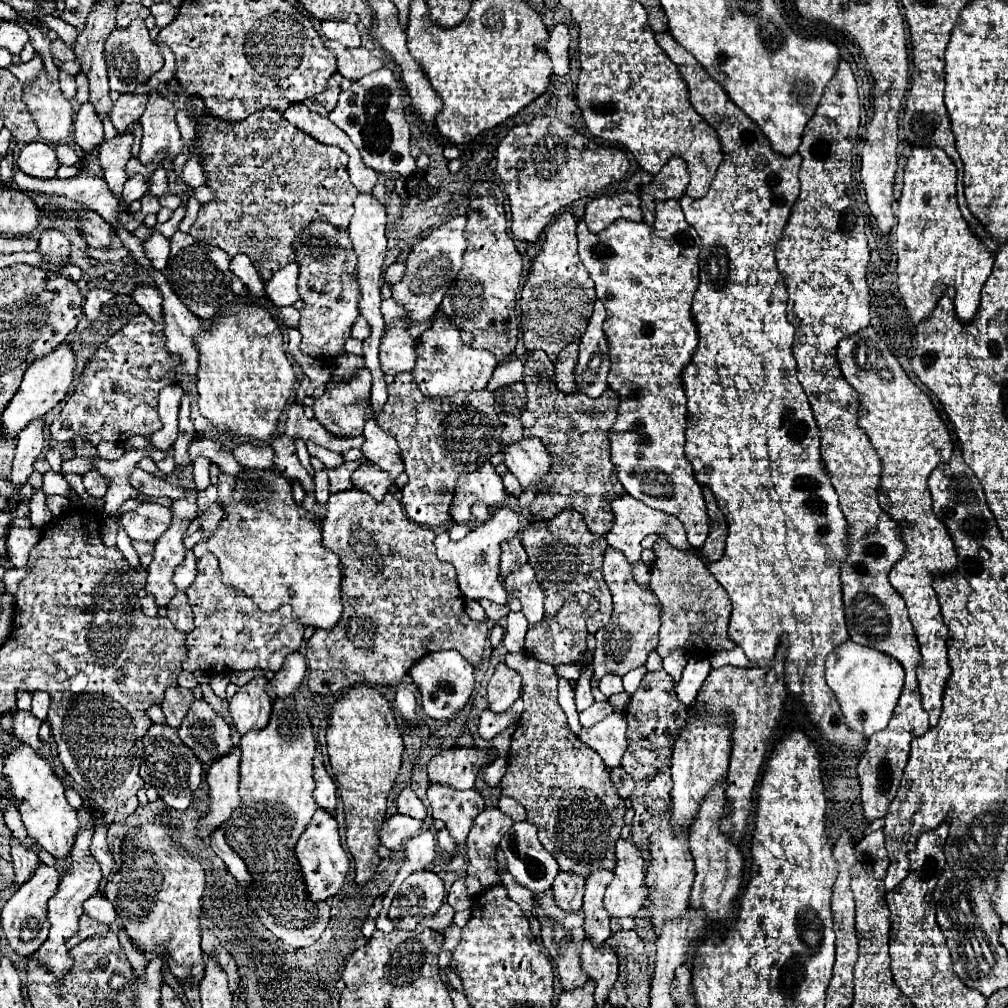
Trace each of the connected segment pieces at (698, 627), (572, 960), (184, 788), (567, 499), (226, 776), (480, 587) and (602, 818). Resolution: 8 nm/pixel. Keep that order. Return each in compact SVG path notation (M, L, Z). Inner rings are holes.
M662 536L654 544L654 554L656 554L656 560L652 564L650 588L658 596L658 600L662 604L662 628L660 628L660 644L658 644L656 652L662 658L666 658L676 648L692 650L694 646L702 646L702 654L712 656L712 652L734 648L732 642L728 640L728 632L726 632L728 618L730 618L730 600L728 600L728 594L724 592L720 582L710 574L710 570L706 568L704 560L700 556L696 556L694 550L678 550L676 546L672 546Z
M546 890L546 892L540 892L534 896L534 918L538 918L540 922L540 936L542 936L542 942L544 942L544 948L548 950L550 956L554 956L554 962L556 962L556 970L558 970L558 976L560 976L560 984L564 990L572 990L572 988L580 988L586 980L588 980L588 974L582 970L580 966L580 944L584 942L584 928L582 928L582 912L566 912L562 910L556 900L554 900L554 894L552 890Z
M154 724L148 730L148 736L144 736L144 754L140 762L140 776L142 780L156 788L158 796L164 800L164 804L172 810L186 810L192 802L194 790L202 782L202 764L200 760L186 748L186 744L178 738L178 732L170 726Z
M542 350L526 354L522 382L526 386L526 410L520 416L524 436L538 436L552 458L550 472L544 476L530 504L530 514L552 520L562 510L572 508L582 514L590 532L604 536L614 520L610 504L624 492L608 454L608 428L612 420L616 420L618 408L616 392L606 390L600 398L588 400L584 394L564 394L556 390L556 384L552 384L552 360L548 360Z
M236 746L230 754L220 758L210 766L206 774L210 790L210 808L206 816L198 822L196 836L206 840L214 830L218 830L232 810L240 804L238 794L238 766L240 766L240 748Z
M502 504L492 512L492 516L484 524L480 524L476 530L472 530L466 538L458 540L458 542L452 542L448 538L448 532L440 532L434 538L436 556L438 556L438 560L448 562L456 568L458 586L460 586L460 590L466 598L474 598L474 600L488 598L488 600L498 602L498 604L508 604L508 594L498 580L498 574L500 574L500 542L512 538L514 534L518 534L518 512L512 510L510 506Z
M506 654L506 664L522 676L522 694L524 714L512 734L512 746L508 754L508 770L500 782L502 794L520 802L528 812L528 822L538 826L538 836L544 848L558 860L562 872L576 872L588 876L596 868L614 870L614 844L620 838L624 826L626 804L616 792L608 768L600 756L582 744L566 724L566 714L558 704L558 676L552 664L538 662L536 658L526 658L526 654Z

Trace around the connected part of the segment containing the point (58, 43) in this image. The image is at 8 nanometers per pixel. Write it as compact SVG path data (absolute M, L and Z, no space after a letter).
M60 38L50 42L50 54L52 54L52 58L58 58L58 60L74 60L76 58L74 50L70 50Z

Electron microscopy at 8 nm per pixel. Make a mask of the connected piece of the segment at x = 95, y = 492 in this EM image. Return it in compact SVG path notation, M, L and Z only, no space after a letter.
M92 469L84 474L82 478L86 494L90 494L94 498L104 498L104 494L106 494L106 481L104 476L97 470Z

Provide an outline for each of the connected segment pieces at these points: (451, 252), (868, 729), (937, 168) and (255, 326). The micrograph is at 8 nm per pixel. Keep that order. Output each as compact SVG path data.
M456 216L448 222L444 222L440 228L436 228L430 236L426 236L418 244L414 244L404 262L406 270L404 270L402 280L392 286L392 298L408 312L408 316L416 324L426 322L440 308L440 302L442 302L446 290L450 288L452 280L458 276L458 272L462 268L462 254L466 248L464 226L466 226L466 218Z
M846 640L826 656L826 682L840 702L846 726L870 738L874 732L884 730L892 718L904 686L904 668L892 656Z
M912 148L904 168L904 188L896 212L898 290L918 324L930 316L948 286L956 288L956 314L970 322L980 304L980 290L990 276L994 254L976 238L956 202L956 166L942 148Z
M238 304L226 310L224 314L220 314L210 328L204 328L196 336L196 346L200 354L196 386L200 394L198 404L202 416L208 418L214 426L218 426L222 432L232 432L236 438L244 438L244 440L250 438L260 442L270 440L282 410L292 398L292 388L296 384L292 364L284 352L278 320L264 308L252 304Z

